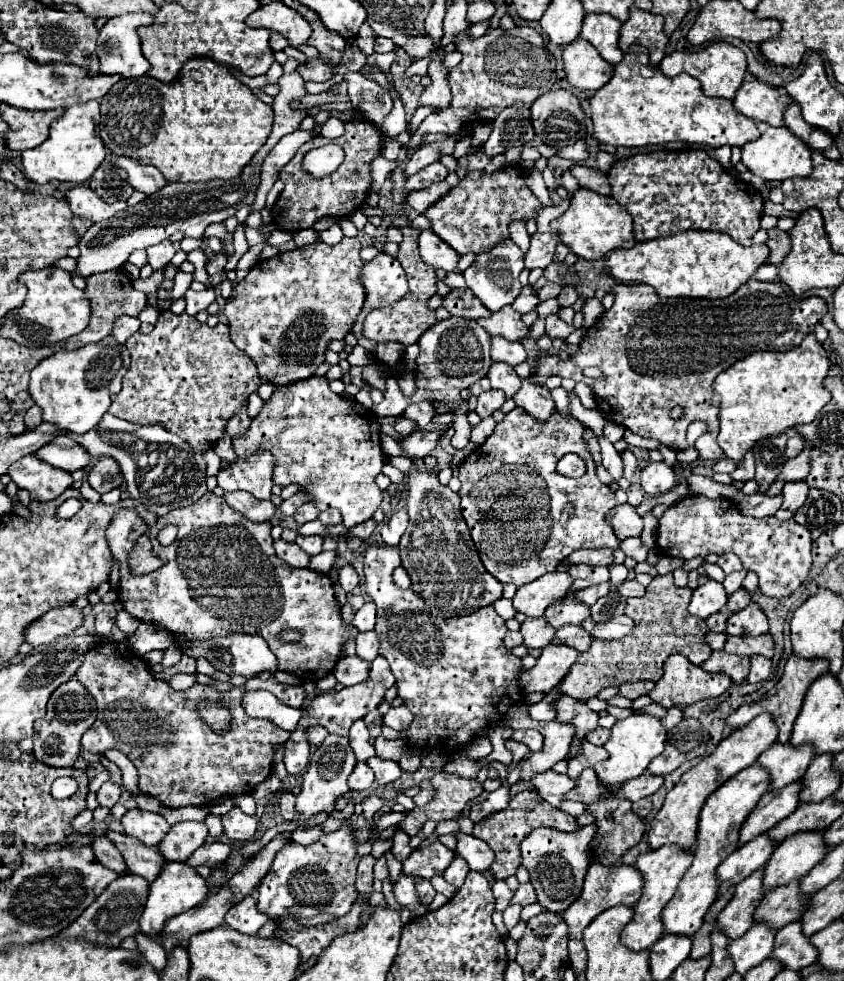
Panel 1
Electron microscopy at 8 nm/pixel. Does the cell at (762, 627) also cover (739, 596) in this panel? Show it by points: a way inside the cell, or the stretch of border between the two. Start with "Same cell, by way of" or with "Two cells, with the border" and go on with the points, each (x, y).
Two cells, with the border (732, 613), (741, 612), (743, 609), (745, 609), (745, 607), (748, 607), (752, 602)

